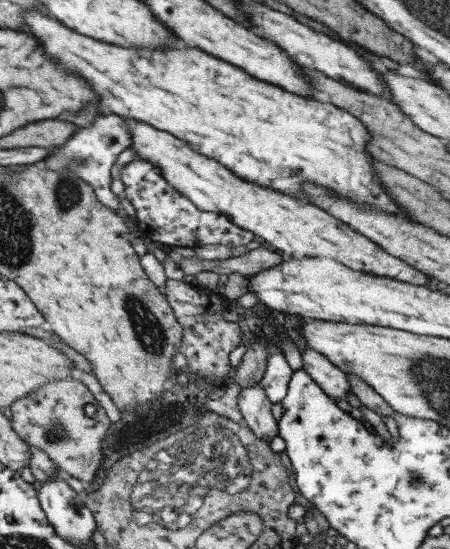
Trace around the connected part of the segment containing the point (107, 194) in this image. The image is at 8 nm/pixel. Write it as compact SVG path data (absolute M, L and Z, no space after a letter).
M102 115L98 121L94 121L94 125L77 128L70 140L54 147L54 152L50 152L44 160L36 164L46 167L50 171L61 172L62 169L70 169L74 175L80 177L82 181L86 181L94 189L94 193L102 205L116 210L120 204L110 186L113 180L112 166L116 163L120 152L131 145L132 135L130 135L126 123L118 115Z

